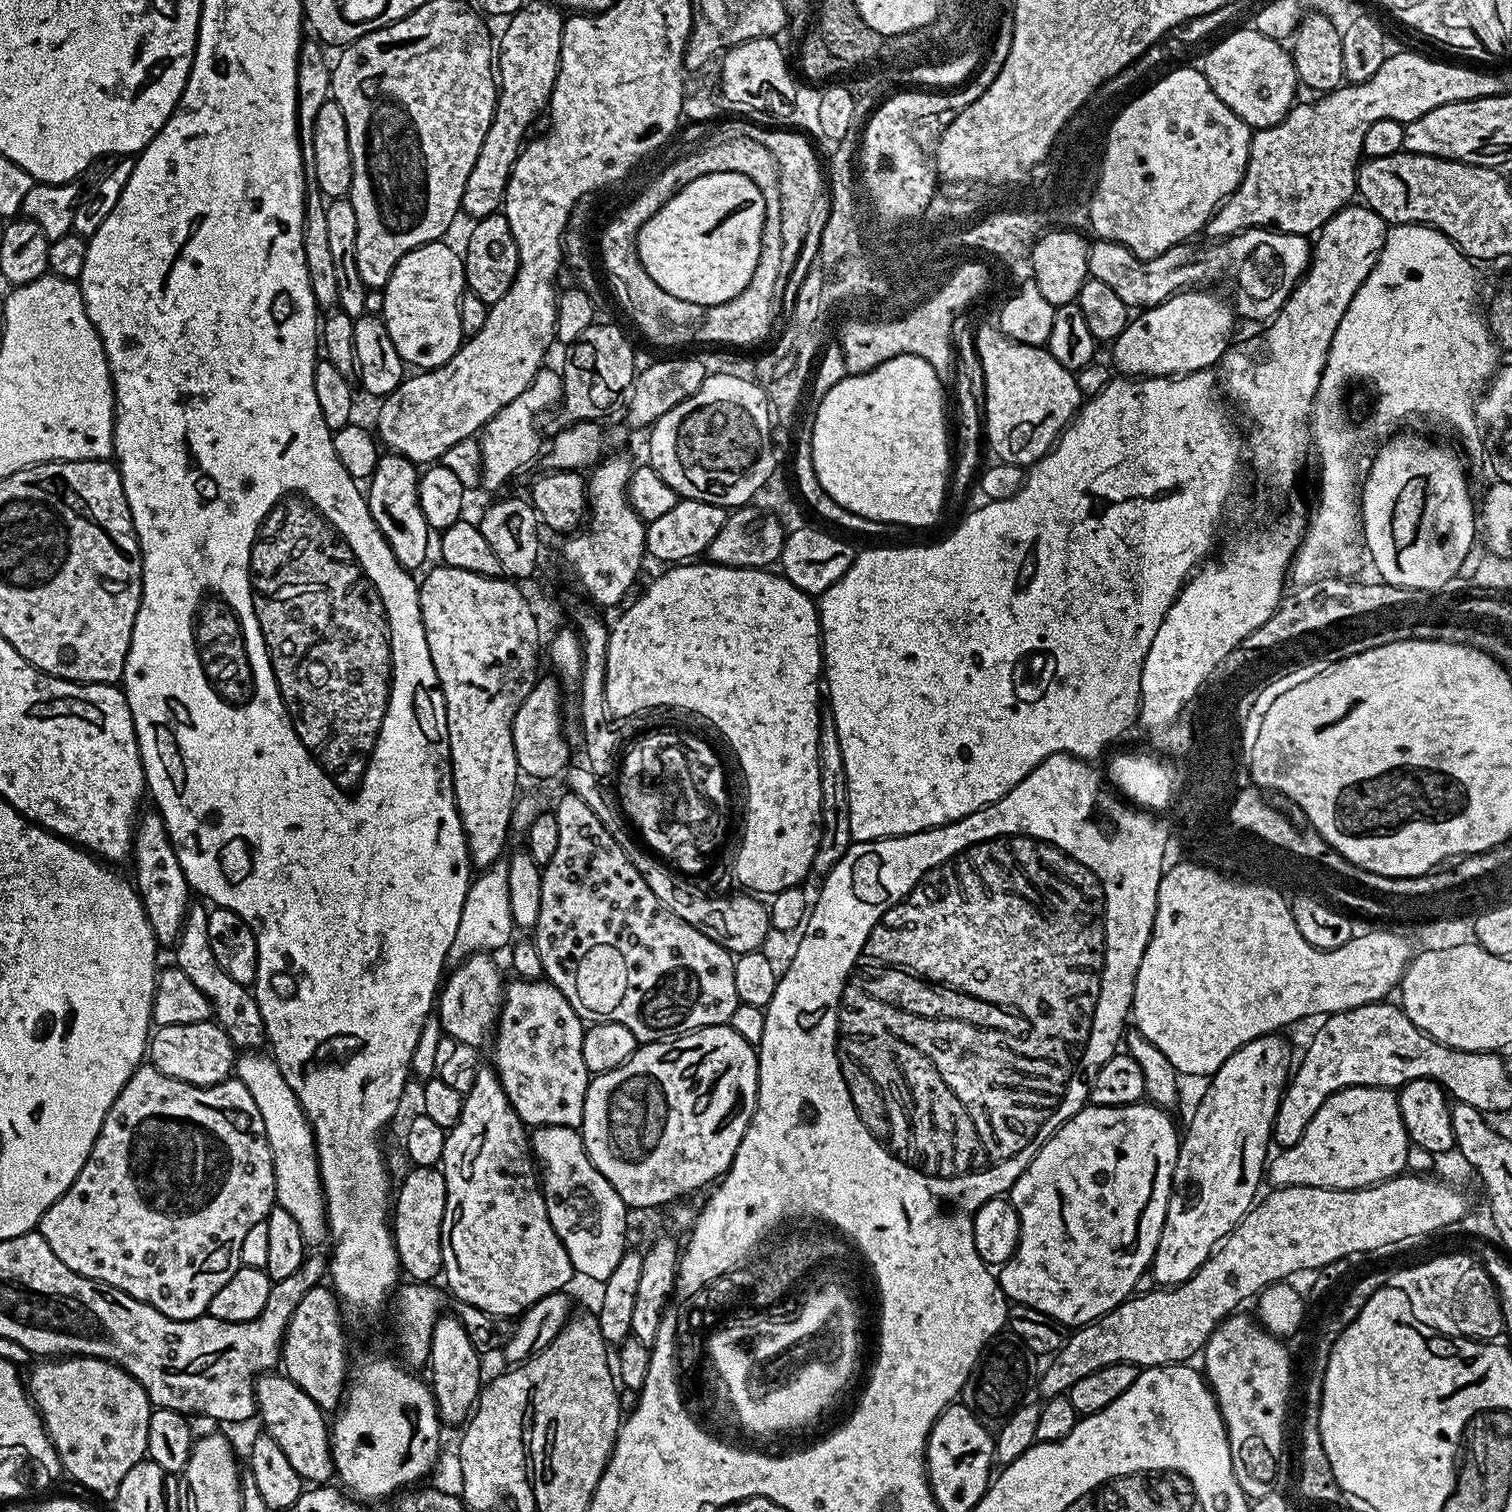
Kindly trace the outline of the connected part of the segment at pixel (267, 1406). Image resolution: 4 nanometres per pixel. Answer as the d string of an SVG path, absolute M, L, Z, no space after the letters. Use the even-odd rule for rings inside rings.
M283 1374L261 1375L255 1381L254 1391L258 1420L264 1423L263 1431L274 1438L278 1446L282 1446L282 1454L286 1454L290 1466L294 1466L301 1481L312 1486L327 1485L331 1481L328 1479L333 1479L334 1469L330 1424L327 1419L324 1421L325 1409L319 1408L310 1394L306 1394Z

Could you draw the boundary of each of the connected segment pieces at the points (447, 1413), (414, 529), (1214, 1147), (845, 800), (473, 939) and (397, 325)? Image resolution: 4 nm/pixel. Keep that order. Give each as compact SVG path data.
M441 1314L434 1326L428 1364L432 1368L432 1396L436 1399L437 1413L445 1425L463 1425L476 1407L476 1401L480 1399L482 1379L480 1380L479 1354L481 1355L477 1345L459 1318L454 1314Z
M385 451L377 459L376 469L366 484L368 509L394 558L405 570L417 570L425 567L424 559L428 556L428 535L430 529L422 514L422 506L418 502L418 482L420 472L417 465L399 456L397 452Z
M1273 1034L1254 1038L1254 1042L1246 1042L1246 1046L1234 1050L1234 1054L1230 1054L1230 1058L1226 1058L1226 1062L1222 1062L1222 1066L1218 1066L1218 1070L1207 1081L1208 1089L1205 1090L1200 1105L1192 1112L1188 1137L1185 1135L1180 1141L1166 1218L1150 1265L1150 1276L1157 1280L1157 1285L1181 1284L1191 1278L1200 1269L1202 1262L1206 1262L1210 1253L1216 1251L1220 1241L1225 1240L1237 1228L1241 1218L1256 1203L1260 1180L1262 1184L1266 1176L1272 1123L1294 1064L1294 1056L1292 1060L1292 1052L1282 1037L1283 1035Z
M831 711L820 713L820 733L818 734L818 766L820 767L820 785L822 802L820 803L820 845L814 854L812 872L817 877L828 875L830 869L846 854L852 843L850 834L850 798L846 782L846 766L842 762L842 742L838 742L838 726Z
M497 862L483 869L468 887L466 902L462 906L462 918L458 918L458 934L454 934L454 942L448 951L449 961L459 962L467 956L492 954L495 948L507 949L514 940L512 932L514 925L510 914L508 866L507 863Z
M448 242L423 244L410 250L394 266L388 279L388 285L382 289L384 296L384 325L390 330L390 338L394 338L394 347L403 358L405 365L416 370L441 368L459 350L462 343L460 330L460 297L464 295L464 262L459 251L448 245Z

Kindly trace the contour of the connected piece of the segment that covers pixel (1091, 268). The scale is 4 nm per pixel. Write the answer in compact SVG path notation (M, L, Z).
M1271 227L1247 228L1235 236L1211 245L1200 256L1196 248L1187 243L1176 245L1160 256L1139 260L1134 253L1113 240L1099 238L1091 241L1088 250L1088 274L1098 282L1106 282L1118 294L1129 309L1143 310L1161 304L1166 298L1193 286L1208 286L1211 280L1229 276L1236 287L1234 311L1237 317L1248 320L1271 321L1294 291L1310 263L1310 240L1307 236L1295 236L1293 232L1273 230Z

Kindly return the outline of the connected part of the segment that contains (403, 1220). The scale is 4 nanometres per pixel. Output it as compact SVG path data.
M409 1167L403 1173L404 1181L399 1181L398 1191L394 1196L394 1215L390 1220L392 1236L396 1239L396 1253L400 1259L400 1266L405 1277L416 1282L432 1282L441 1275L442 1272L442 1218L446 1210L446 1178L439 1167L418 1168Z

